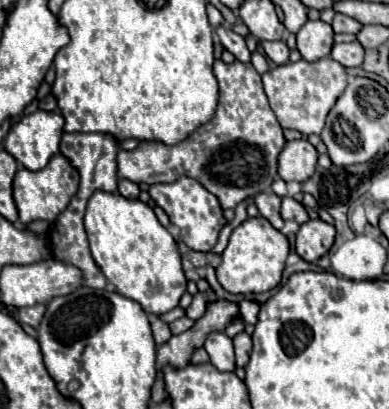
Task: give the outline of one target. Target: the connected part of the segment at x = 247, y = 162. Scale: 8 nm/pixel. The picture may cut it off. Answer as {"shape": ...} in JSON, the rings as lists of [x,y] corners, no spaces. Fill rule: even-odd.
{"shape":[[[215,60],[213,74],[219,82],[219,100],[217,100],[215,116],[207,124],[199,126],[195,134],[183,140],[181,144],[165,146],[165,144],[139,142],[139,146],[133,152],[121,150],[117,154],[117,178],[125,178],[135,184],[147,182],[151,186],[159,182],[173,182],[185,174],[189,178],[195,178],[211,194],[215,194],[223,210],[235,208],[241,200],[255,196],[257,192],[267,192],[271,188],[271,182],[275,180],[275,174],[277,174],[277,156],[285,146],[285,138],[283,138],[281,124],[277,122],[277,118],[273,116],[273,110],[269,108],[267,96],[263,92],[261,76],[251,64],[241,64],[237,60],[233,64],[223,64],[221,60]]]}

